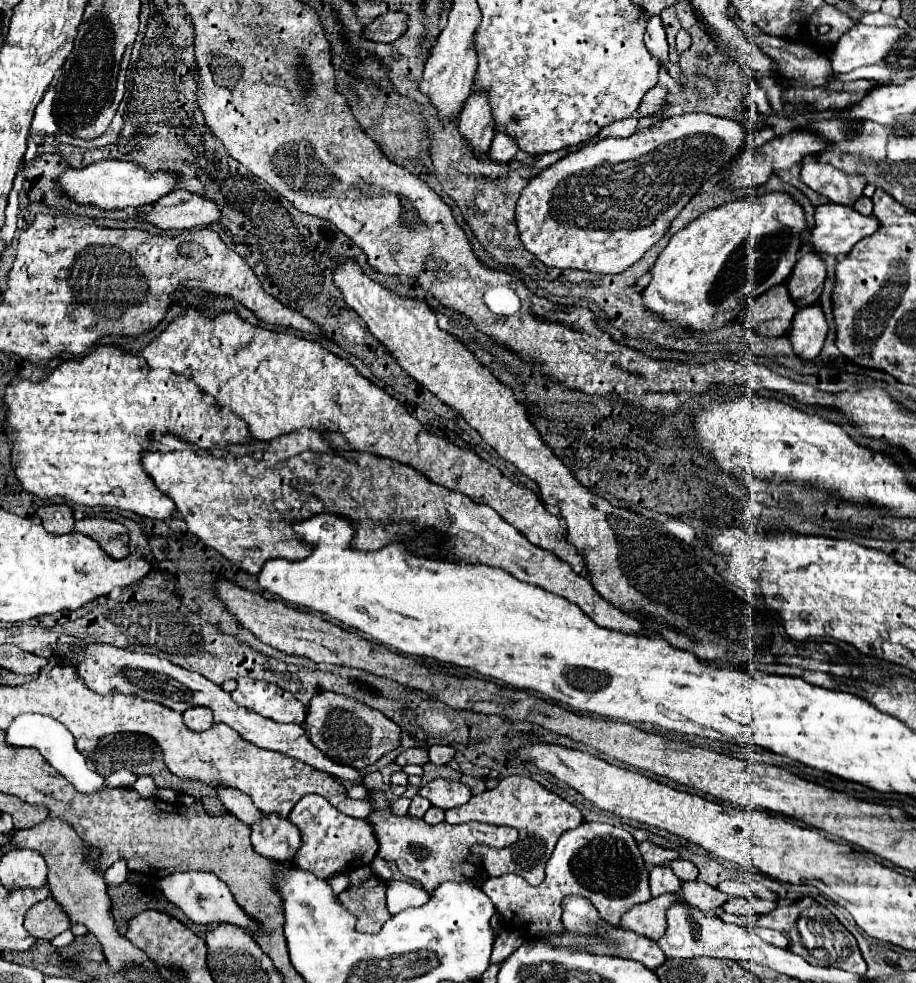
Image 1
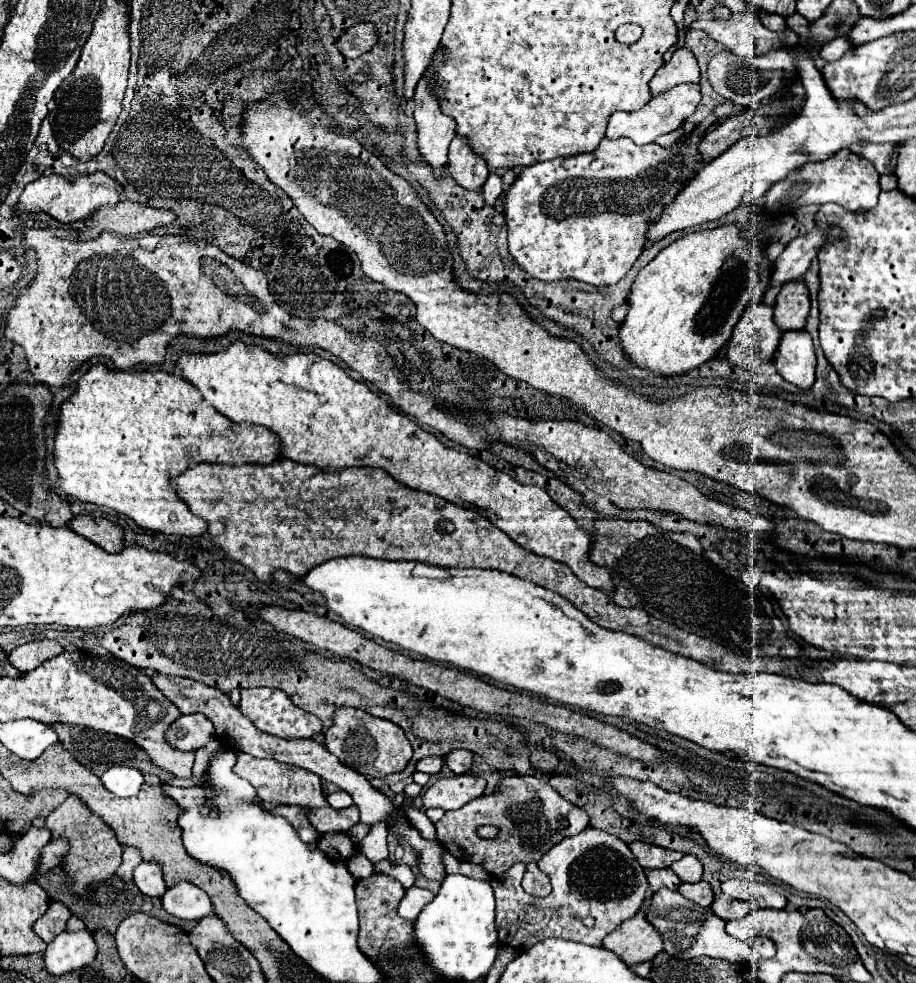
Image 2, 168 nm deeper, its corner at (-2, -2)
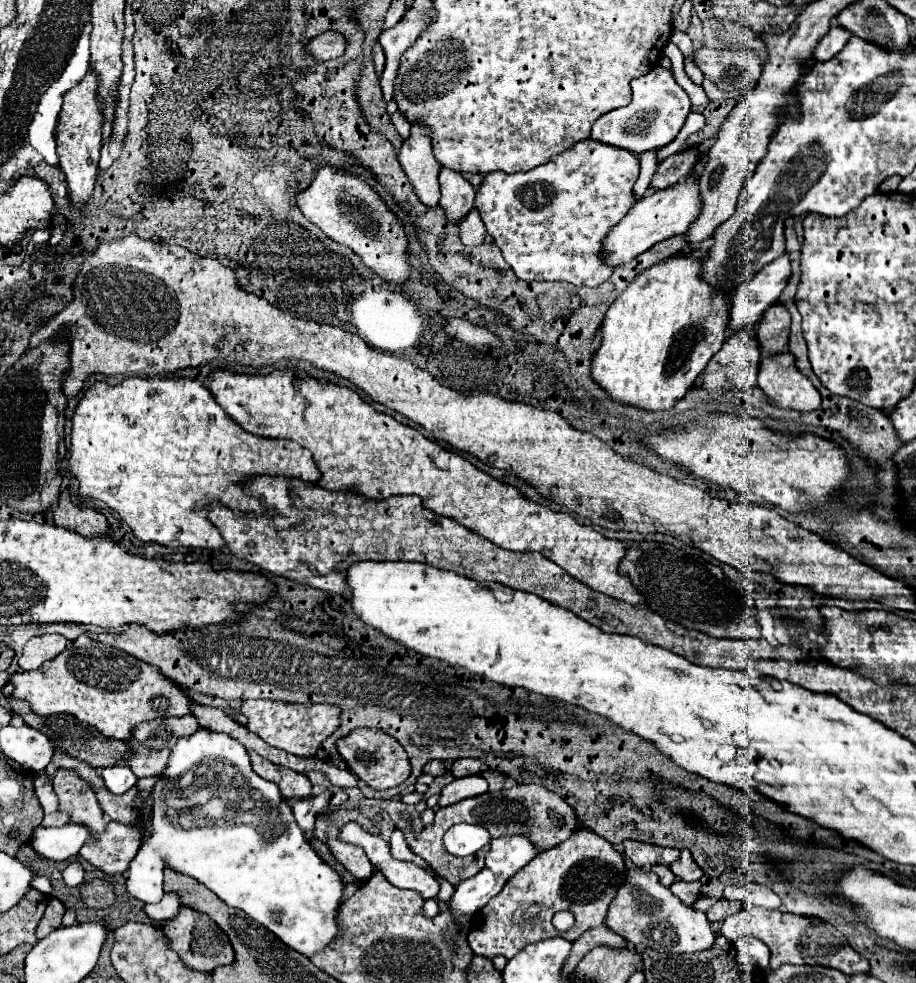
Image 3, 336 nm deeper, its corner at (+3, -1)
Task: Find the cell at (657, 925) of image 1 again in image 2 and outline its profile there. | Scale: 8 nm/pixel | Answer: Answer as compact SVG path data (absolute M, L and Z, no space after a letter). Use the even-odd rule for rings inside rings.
M641 911L635 919L625 921L617 931L607 935L601 947L613 951L627 967L651 961L663 949L661 937L653 927L649 927L649 923L645 923L645 915L641 915Z

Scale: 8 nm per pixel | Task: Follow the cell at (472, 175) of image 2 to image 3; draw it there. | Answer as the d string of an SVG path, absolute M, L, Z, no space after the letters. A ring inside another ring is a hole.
M442 168L440 170L440 192L442 192L440 206L446 210L448 220L452 222L460 222L468 214L468 210L472 210L474 206L476 190L460 172Z

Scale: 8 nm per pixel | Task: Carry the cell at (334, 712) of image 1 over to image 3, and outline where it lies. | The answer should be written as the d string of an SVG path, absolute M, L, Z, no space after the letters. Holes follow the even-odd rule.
M356 728L352 734L348 734L342 740L336 740L336 748L340 758L346 762L348 770L356 774L360 780L364 780L374 790L386 790L392 786L402 784L410 776L410 760L396 742L396 738L390 738L390 734L384 734L384 730L372 730L372 728Z

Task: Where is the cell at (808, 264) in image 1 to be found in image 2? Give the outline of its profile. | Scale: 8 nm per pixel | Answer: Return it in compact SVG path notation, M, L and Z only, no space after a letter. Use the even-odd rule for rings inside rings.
M787 283L777 295L773 307L775 325L781 331L801 331L809 315L809 297L803 283Z

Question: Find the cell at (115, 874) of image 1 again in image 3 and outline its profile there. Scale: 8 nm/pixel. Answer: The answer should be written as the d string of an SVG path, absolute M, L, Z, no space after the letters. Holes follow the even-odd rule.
M108 822L106 832L92 842L86 842L79 854L106 874L122 874L142 846L140 830L118 822Z

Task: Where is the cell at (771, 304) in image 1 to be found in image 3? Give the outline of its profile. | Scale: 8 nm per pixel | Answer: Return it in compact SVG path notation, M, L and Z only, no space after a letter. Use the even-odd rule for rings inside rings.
M740 330L740 334L730 334L718 354L714 354L700 382L706 390L748 390L756 386L760 358L762 352L756 342L756 332Z

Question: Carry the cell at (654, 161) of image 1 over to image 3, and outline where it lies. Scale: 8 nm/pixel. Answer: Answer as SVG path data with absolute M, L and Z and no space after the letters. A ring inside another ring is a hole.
M586 138L528 172L492 172L484 176L482 186L476 190L474 204L480 210L488 234L494 238L494 244L502 250L504 260L518 278L526 282L564 280L574 286L600 286L614 272L614 268L600 258L600 242L604 242L604 234L608 234L608 230L612 230L612 226L616 226L616 222L620 222L620 218L624 218L638 202L632 192L636 180L638 154Z

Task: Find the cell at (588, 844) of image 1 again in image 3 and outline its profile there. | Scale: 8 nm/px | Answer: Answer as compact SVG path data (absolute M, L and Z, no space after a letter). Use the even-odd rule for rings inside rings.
M586 828L576 830L566 842L540 852L504 884L504 890L472 918L468 944L474 954L486 958L498 954L514 958L524 946L560 934L552 926L552 916L558 910L574 912L578 924L560 934L574 942L586 930L604 924L608 906L616 898L616 890L624 884L626 874L628 868L622 854L606 838Z

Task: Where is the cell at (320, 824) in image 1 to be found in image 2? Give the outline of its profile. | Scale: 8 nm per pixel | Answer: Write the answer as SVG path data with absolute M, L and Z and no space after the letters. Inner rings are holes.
M341 833L341 835L321 835L317 847L325 855L329 855L333 859L341 859L341 861L347 861L349 855L353 855L357 851L357 847L351 843L351 839L345 833Z

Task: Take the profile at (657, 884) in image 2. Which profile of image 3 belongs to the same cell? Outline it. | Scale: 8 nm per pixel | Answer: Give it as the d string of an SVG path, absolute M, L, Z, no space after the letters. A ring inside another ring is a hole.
M652 866L650 872L654 872L658 876L660 884L664 884L664 886L672 886L676 882L676 876L672 874L672 870L668 866Z

